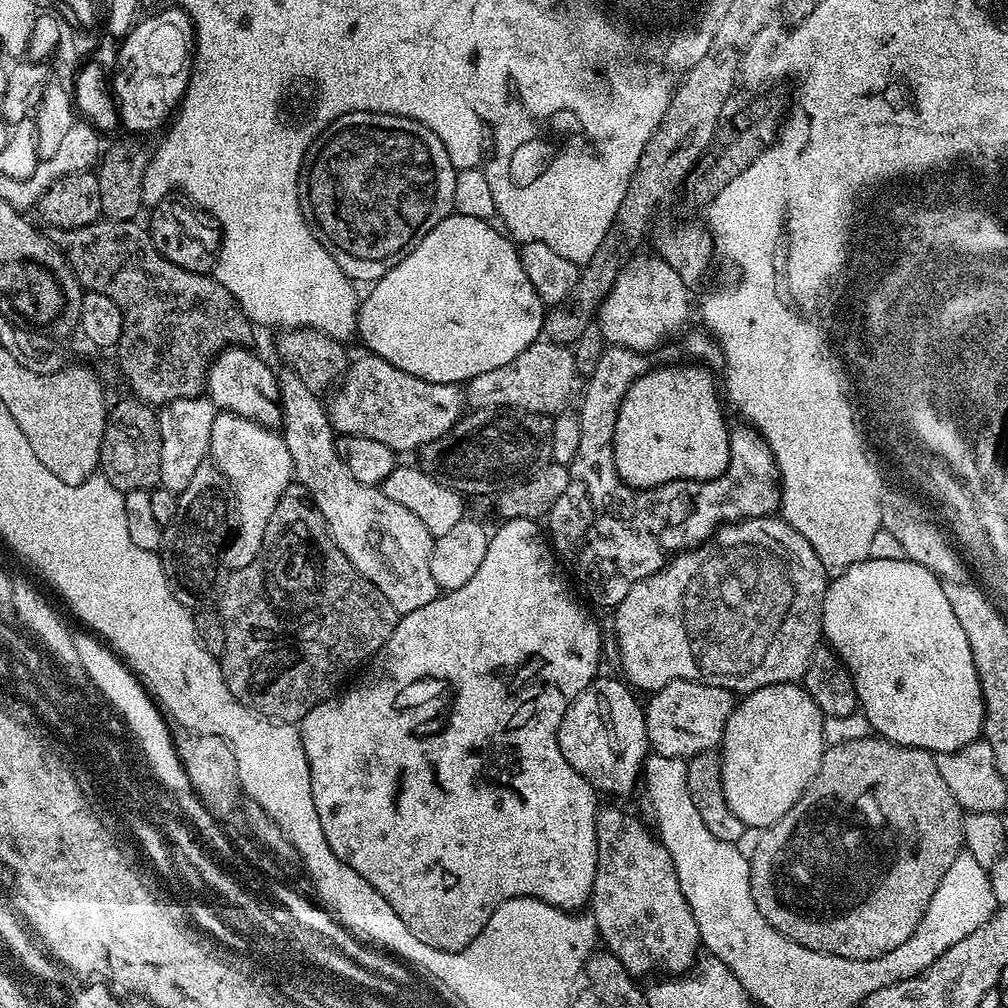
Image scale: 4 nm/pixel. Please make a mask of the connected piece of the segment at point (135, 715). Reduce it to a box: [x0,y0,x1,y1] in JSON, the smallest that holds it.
[80,635,191,792]

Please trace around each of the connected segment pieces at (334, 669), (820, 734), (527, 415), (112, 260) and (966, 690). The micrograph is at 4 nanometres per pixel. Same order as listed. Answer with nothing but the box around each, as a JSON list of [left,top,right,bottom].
[[218,482,398,725],[718,682,826,830],[418,408,552,497],[50,218,253,406],[820,558,984,752]]

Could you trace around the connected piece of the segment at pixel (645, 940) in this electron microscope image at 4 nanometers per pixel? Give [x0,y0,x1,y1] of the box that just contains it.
[590,807,702,978]

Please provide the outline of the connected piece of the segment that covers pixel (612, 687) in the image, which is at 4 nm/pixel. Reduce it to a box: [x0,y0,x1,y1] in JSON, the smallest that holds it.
[558,678,650,796]

